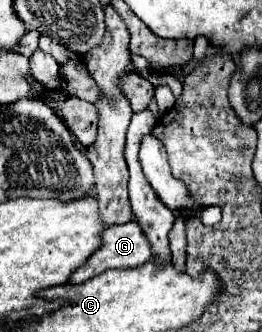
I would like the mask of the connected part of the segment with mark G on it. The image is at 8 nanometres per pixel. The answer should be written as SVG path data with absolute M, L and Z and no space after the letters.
M138 221L112 225L104 233L102 247L72 273L70 283L82 283L106 269L138 267L152 259L152 243L146 239Z

